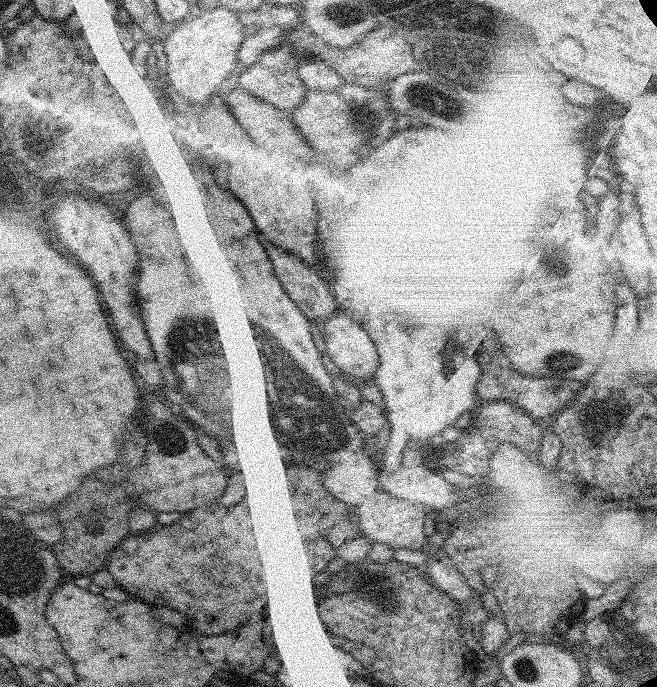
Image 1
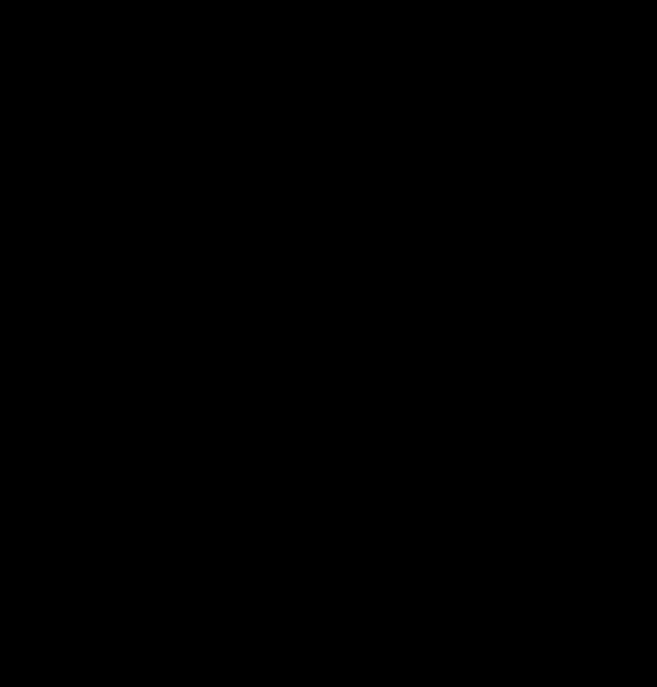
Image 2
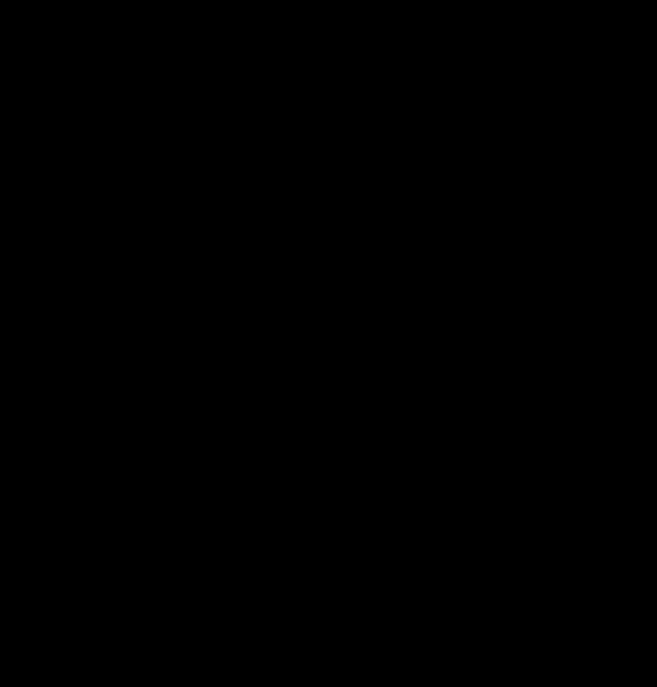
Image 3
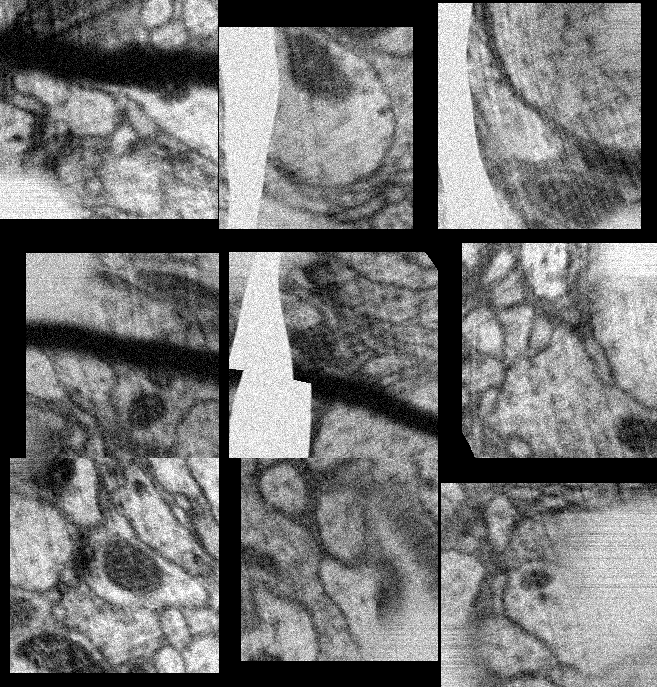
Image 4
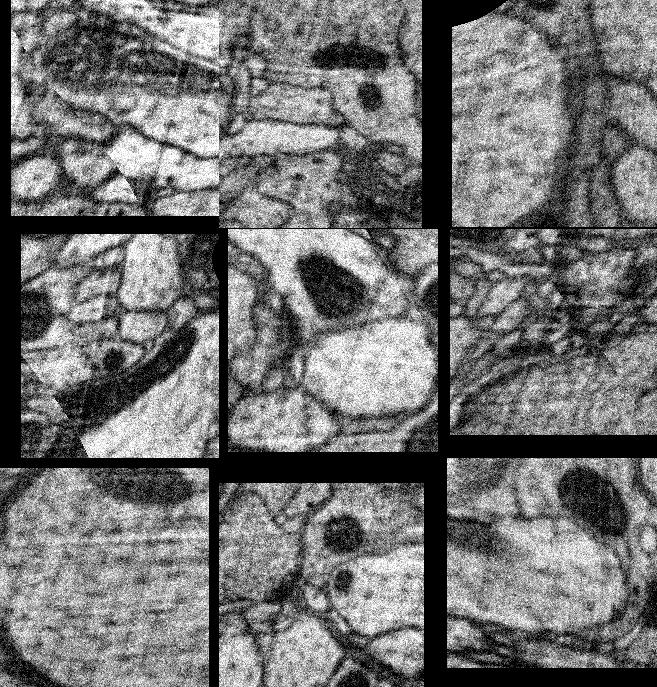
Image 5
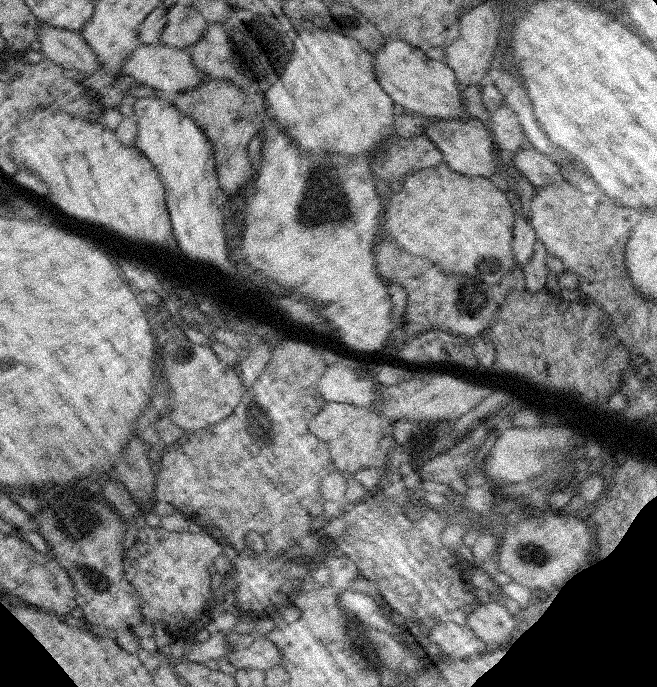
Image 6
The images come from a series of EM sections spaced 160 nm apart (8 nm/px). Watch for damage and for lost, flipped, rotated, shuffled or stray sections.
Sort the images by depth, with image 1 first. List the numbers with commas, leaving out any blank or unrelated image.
1, 6, 5, 4

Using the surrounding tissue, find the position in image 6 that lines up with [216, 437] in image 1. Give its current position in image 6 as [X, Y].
[218, 337]

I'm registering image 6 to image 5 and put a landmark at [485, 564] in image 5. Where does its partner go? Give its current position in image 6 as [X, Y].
[94, 187]

